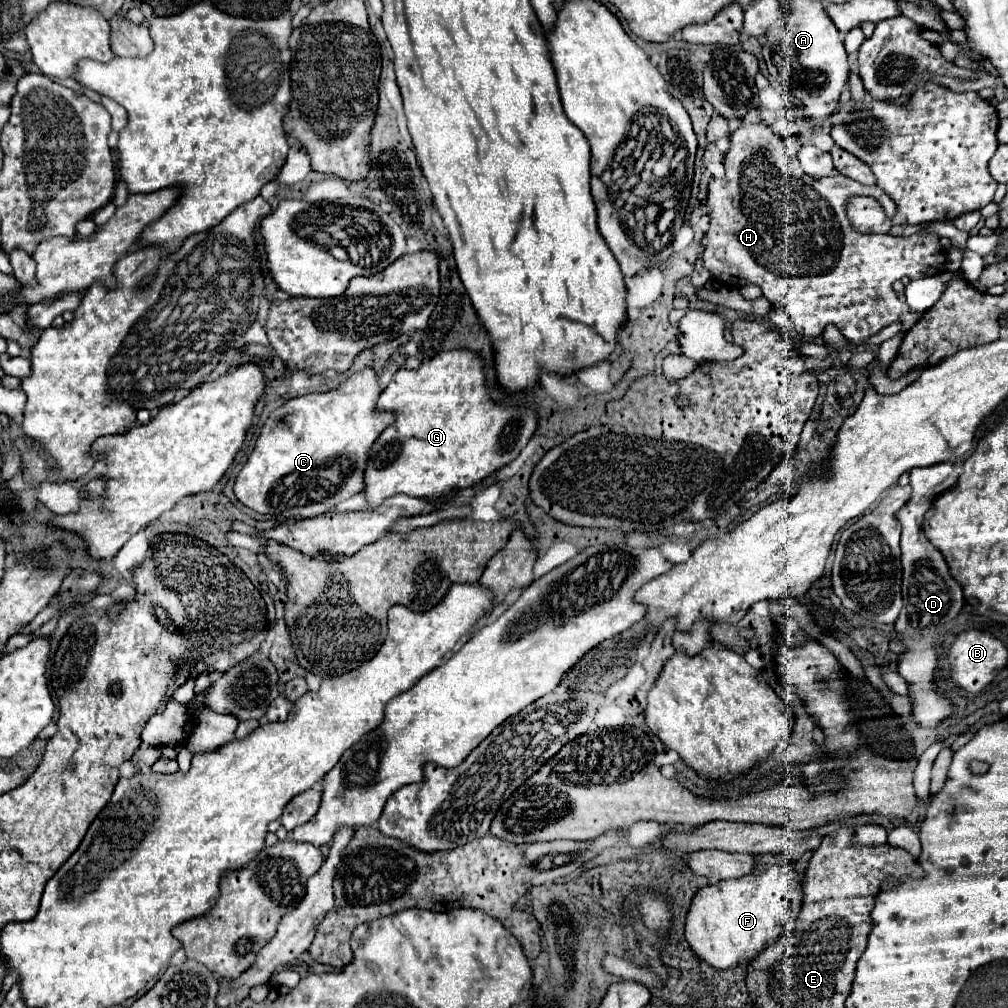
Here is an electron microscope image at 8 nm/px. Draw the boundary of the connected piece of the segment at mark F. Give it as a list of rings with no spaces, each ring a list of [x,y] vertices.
[[[760,854],[750,876],[722,880],[702,888],[694,896],[686,918],[686,940],[696,956],[708,962],[712,968],[730,970],[742,962],[748,964],[762,952],[762,948],[778,942],[784,932],[794,930],[800,904],[800,880],[790,860],[778,854]]]

